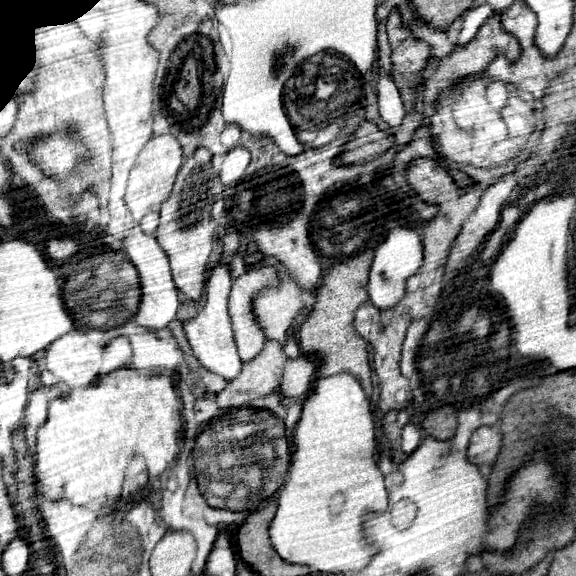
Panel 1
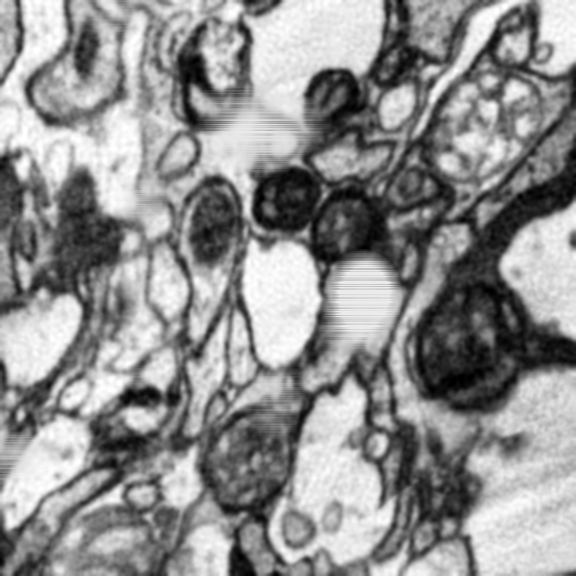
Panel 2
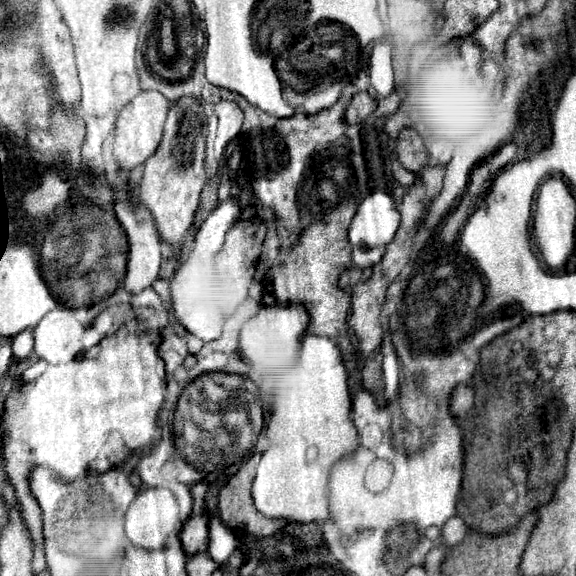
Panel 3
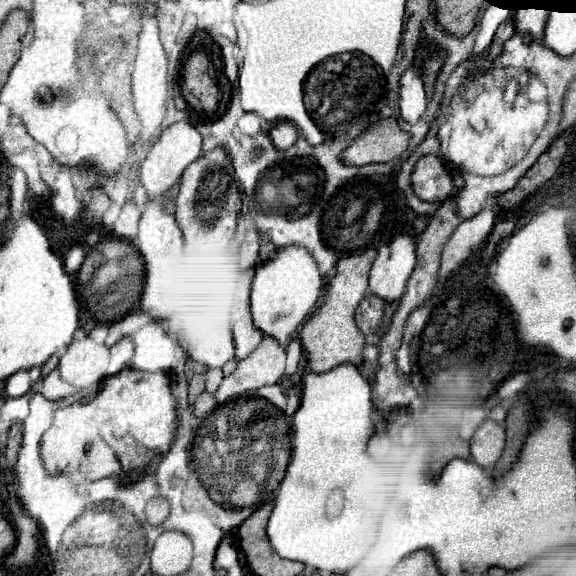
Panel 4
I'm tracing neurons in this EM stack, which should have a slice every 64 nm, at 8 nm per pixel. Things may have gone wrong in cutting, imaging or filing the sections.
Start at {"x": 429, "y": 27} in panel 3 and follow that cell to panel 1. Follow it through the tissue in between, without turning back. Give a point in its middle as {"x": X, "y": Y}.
{"x": 409, "y": 54}

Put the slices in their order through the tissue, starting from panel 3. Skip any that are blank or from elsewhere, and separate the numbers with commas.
3, 1, 4, 2

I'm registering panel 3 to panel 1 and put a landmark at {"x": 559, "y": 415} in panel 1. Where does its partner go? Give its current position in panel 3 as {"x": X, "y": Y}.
{"x": 538, "y": 361}

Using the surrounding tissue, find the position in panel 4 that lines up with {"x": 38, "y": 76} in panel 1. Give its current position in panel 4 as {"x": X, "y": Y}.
{"x": 62, "y": 69}

